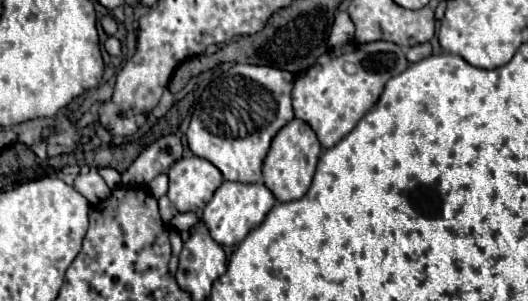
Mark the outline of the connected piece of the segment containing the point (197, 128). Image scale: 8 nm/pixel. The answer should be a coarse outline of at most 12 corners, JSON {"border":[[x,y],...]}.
{"border":[[232,65],[202,91],[190,151],[260,183],[294,119],[294,75]]}

